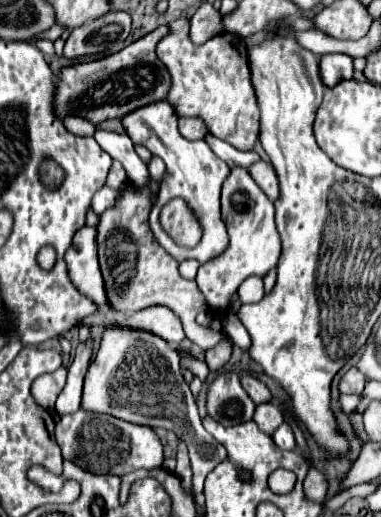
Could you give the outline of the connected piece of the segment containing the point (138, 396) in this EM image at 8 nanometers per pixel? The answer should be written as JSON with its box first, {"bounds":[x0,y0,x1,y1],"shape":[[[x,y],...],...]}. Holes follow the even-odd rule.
{"bounds":[82,327,228,495],"shape":[[[118,327],[106,329],[98,355],[94,363],[90,363],[84,379],[82,409],[90,413],[108,413],[154,429],[164,427],[174,431],[182,441],[186,441],[192,463],[192,489],[196,495],[204,491],[206,475],[228,457],[226,449],[202,427],[192,391],[182,377],[178,353],[164,339],[146,331],[130,331]],[[106,379],[122,379],[120,389],[116,389],[114,381]]]}

